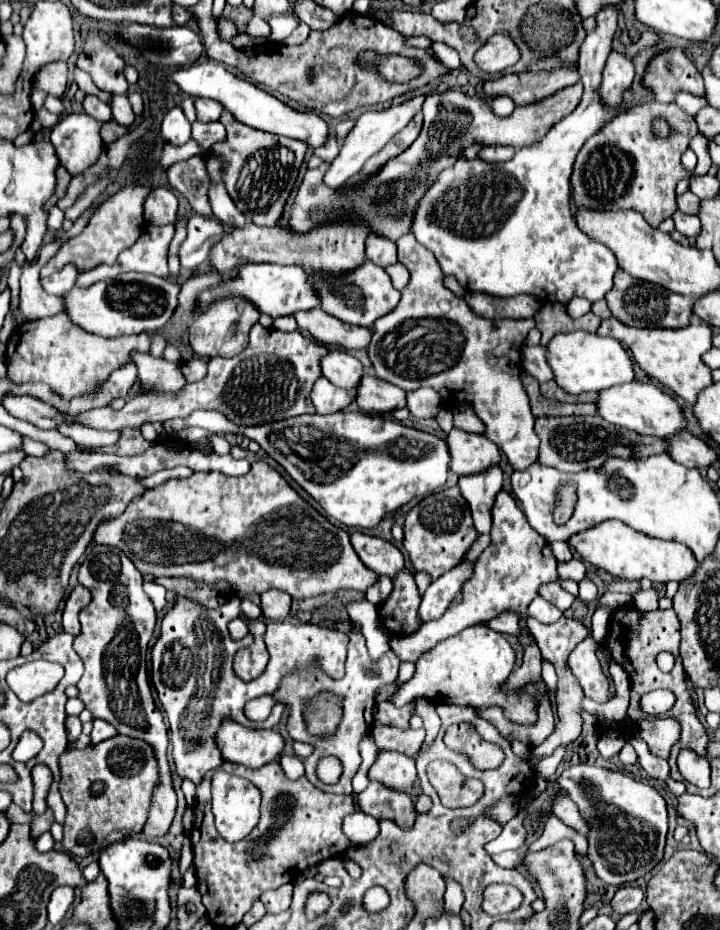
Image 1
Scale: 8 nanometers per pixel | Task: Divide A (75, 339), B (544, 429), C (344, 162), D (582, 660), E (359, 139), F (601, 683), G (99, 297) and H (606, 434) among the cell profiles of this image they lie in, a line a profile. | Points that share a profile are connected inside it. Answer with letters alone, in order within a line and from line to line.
A
B H
C E
D F
G

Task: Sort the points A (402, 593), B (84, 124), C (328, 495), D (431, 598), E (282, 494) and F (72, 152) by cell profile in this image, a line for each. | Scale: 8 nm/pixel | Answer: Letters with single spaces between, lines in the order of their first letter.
A
B F
C
D
E

